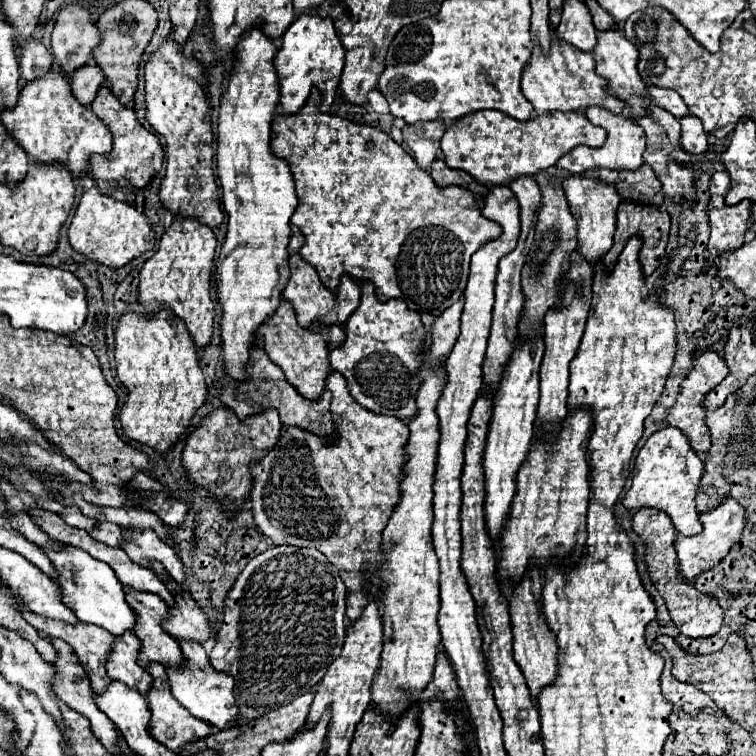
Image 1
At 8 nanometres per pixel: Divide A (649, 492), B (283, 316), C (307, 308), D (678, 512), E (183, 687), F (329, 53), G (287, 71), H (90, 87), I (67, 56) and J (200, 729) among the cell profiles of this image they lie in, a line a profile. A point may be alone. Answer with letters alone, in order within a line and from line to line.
A D
B
C
E
F G
H
I
J

